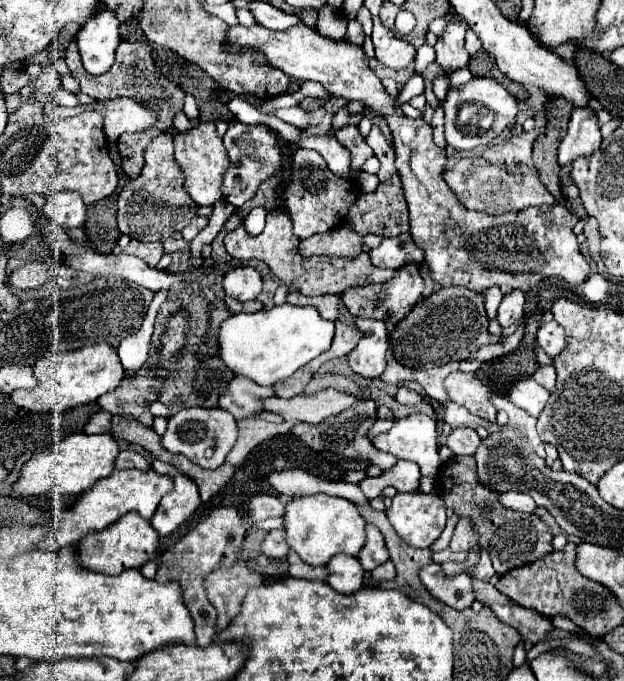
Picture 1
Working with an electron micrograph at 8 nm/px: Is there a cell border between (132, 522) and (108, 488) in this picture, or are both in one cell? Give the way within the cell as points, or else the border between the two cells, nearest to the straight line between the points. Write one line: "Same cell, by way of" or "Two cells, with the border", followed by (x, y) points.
Two cells, with the border (77, 544), (90, 532), (107, 528), (128, 512), (139, 512), (140, 516), (150, 521)

